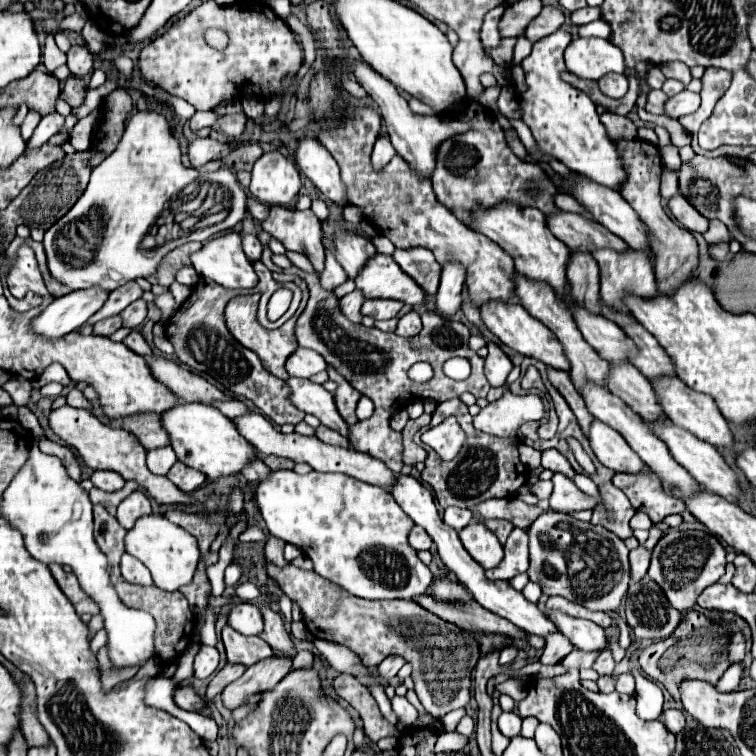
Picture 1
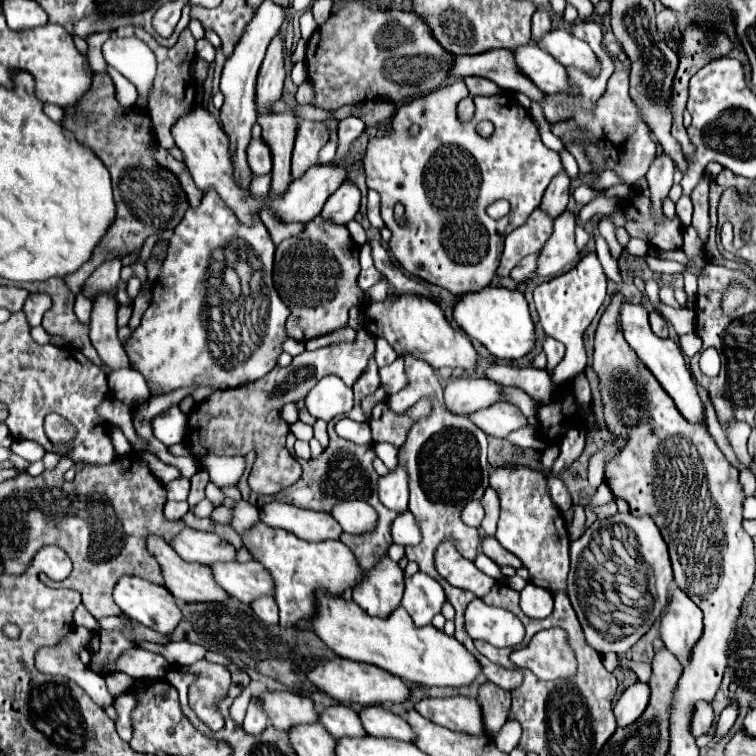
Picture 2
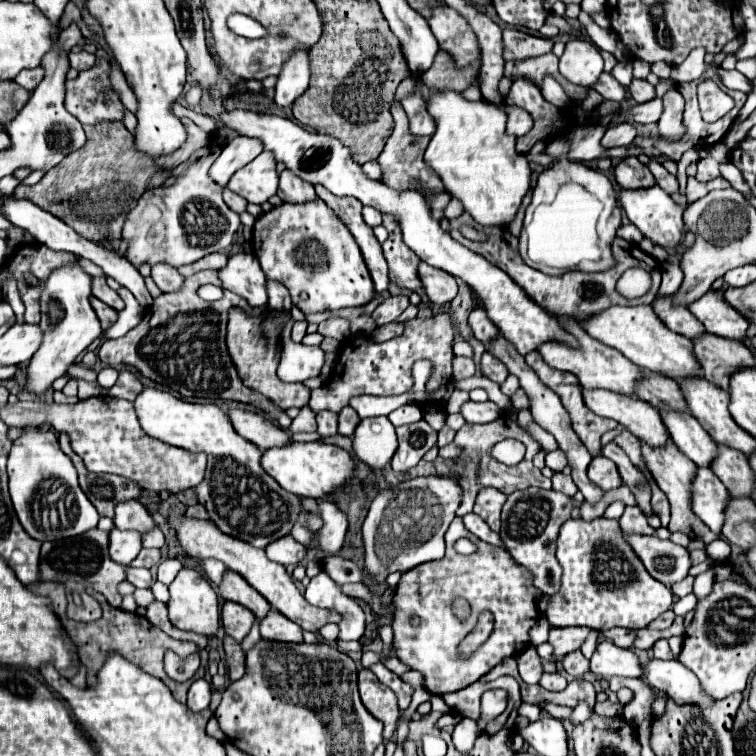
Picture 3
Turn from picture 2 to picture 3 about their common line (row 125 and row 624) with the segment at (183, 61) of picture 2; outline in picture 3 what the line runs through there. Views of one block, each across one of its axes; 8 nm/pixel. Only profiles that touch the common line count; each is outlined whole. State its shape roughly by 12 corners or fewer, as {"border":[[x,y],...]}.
{"border":[[155,600],[147,607],[147,620],[176,640],[206,648],[208,638],[178,630],[168,620],[166,604]]}

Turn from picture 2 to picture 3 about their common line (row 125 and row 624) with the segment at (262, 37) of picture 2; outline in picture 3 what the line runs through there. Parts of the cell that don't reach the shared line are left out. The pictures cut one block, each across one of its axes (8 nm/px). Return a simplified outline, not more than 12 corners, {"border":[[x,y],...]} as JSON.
{"border":[[226,602],[220,610],[226,634],[244,640],[256,620],[248,608]]}

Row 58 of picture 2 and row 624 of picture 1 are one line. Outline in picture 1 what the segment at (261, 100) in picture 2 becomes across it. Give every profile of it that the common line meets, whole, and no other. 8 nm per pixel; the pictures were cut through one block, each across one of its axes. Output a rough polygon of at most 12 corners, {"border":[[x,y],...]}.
{"border":[[260,604],[260,638],[278,656],[292,656],[294,644],[280,614]]}

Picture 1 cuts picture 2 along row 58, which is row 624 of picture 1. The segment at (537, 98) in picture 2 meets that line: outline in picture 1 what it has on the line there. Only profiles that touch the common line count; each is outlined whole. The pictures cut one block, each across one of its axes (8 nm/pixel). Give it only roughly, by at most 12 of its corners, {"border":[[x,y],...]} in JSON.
{"border":[[412,598],[438,618],[476,634],[528,640],[512,622],[478,602],[436,602]]}

